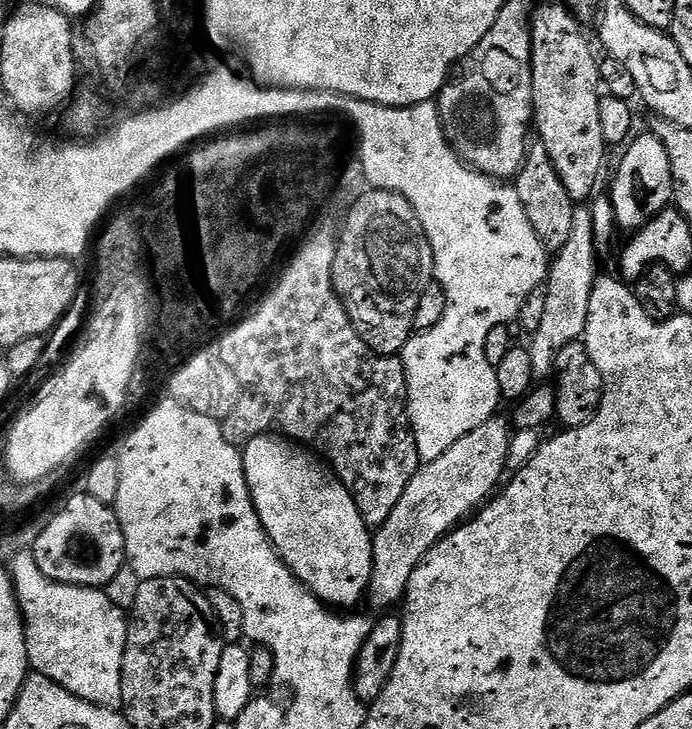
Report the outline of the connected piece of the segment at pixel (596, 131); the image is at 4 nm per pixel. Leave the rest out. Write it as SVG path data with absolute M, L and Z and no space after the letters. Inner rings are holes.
M563 3L560 4L544 4L537 11L535 9L530 18L533 117L536 131L538 130L544 139L543 150L552 159L552 165L562 186L566 186L566 194L574 202L584 202L584 199L587 201L597 191L595 188L596 179L600 176L600 159L606 151L602 138L602 122L598 122L595 107L601 97L598 90L600 72L577 17ZM583 100L589 100L589 106L582 105Z

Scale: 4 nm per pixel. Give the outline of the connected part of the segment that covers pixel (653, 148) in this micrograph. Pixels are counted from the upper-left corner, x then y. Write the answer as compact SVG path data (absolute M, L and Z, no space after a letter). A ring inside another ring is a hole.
M657 135L638 136L623 149L624 157L621 158L620 165L612 176L612 189L610 189L616 223L623 231L625 228L628 234L644 227L652 221L652 217L665 211L674 200L672 175L663 141Z

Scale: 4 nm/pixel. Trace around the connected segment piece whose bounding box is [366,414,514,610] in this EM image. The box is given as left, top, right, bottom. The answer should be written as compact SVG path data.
M503 414L494 415L482 422L478 430L470 430L466 438L458 438L458 442L454 442L454 446L450 446L450 450L446 450L442 458L434 458L434 462L429 464L421 463L414 478L410 478L410 486L406 486L406 494L398 498L398 506L394 506L390 518L386 518L382 527L375 529L372 537L372 577L366 593L367 603L372 603L376 608L384 608L380 610L395 609L392 607L395 604L397 607L403 601L410 574L414 574L416 567L424 561L425 554L453 528L467 521L501 487L505 479L504 467L508 464L508 451L512 448L512 440L508 437L511 432L514 432L514 428L509 417Z

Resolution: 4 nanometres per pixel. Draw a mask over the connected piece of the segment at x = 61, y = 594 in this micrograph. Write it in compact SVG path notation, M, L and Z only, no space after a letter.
M34 551L20 552L10 563L10 573L16 601L25 622L25 636L29 667L37 674L50 678L68 693L86 702L109 710L123 709L122 659L128 641L128 622L125 611L115 606L103 589L66 585L52 582L36 564Z

